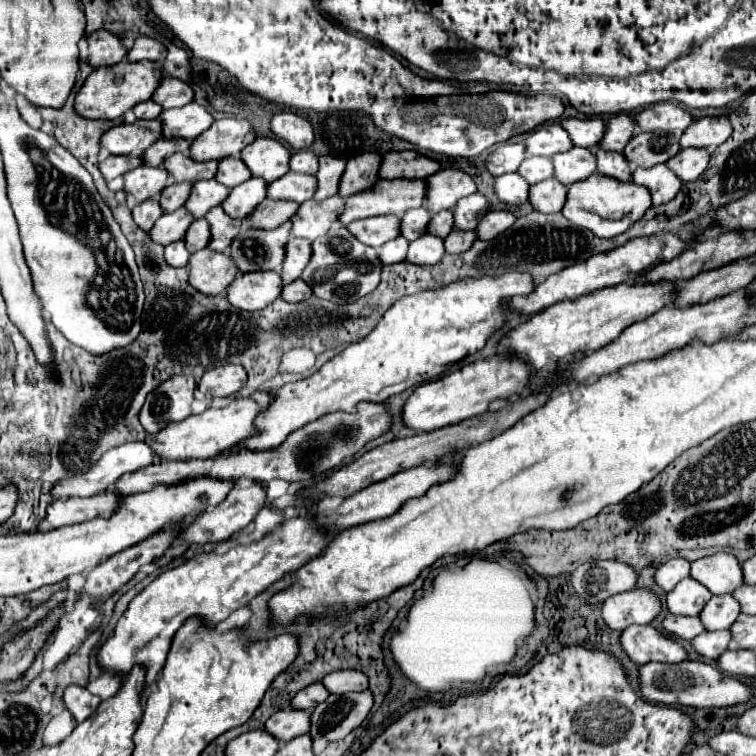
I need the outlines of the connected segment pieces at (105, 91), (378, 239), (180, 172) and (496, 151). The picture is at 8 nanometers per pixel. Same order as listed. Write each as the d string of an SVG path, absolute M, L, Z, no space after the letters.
M122 60L110 68L96 68L76 96L76 112L84 118L102 118L102 120L116 120L124 116L124 112L132 110L136 104L146 102L152 98L156 88L164 78L162 66L156 62L130 62Z
M382 216L382 218L364 218L350 222L346 226L362 244L380 248L382 244L400 236L400 218L398 216Z
M176 152L170 158L166 158L164 166L176 182L182 182L182 180L210 180L218 172L218 162L216 160L196 162L194 158L190 158L182 152Z
M504 142L490 150L486 158L486 168L492 176L518 172L518 166L522 164L524 156L526 156L524 142Z

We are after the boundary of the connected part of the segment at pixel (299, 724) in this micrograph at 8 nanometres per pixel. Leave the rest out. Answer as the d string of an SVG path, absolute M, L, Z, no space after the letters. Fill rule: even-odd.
M294 708L280 710L270 716L270 720L266 722L266 730L276 736L280 744L284 744L296 736L310 732L310 712Z

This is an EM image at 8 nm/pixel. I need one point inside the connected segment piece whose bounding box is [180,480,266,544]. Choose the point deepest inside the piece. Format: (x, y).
(246, 499)

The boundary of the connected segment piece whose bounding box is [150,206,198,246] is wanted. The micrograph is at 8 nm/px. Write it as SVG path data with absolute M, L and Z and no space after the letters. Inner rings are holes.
M184 206L178 208L176 212L170 212L170 214L164 214L156 224L154 228L150 230L150 236L154 242L166 246L170 242L176 242L178 238L184 238L186 230L192 226L192 222L198 220L194 214L190 214Z

